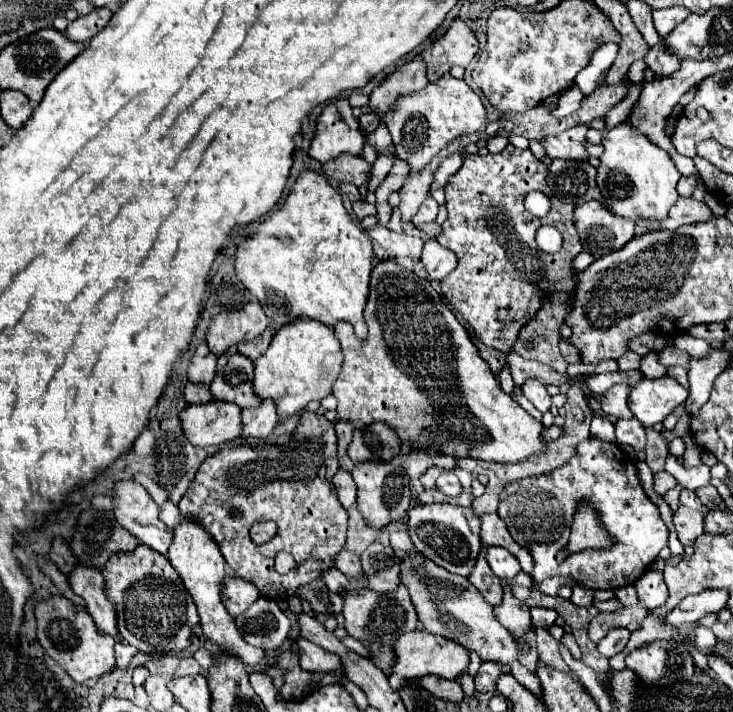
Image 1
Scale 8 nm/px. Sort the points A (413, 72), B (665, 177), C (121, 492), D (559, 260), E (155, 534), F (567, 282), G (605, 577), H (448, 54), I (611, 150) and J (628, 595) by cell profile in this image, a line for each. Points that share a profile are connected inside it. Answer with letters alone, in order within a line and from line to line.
A
B I
C E
D F
G
H
J

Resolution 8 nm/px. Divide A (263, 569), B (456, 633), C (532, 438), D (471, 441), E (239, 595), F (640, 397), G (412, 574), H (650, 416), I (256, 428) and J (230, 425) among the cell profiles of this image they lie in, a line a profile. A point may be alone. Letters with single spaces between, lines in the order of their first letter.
A
B G
C D
E
F H
I
J

